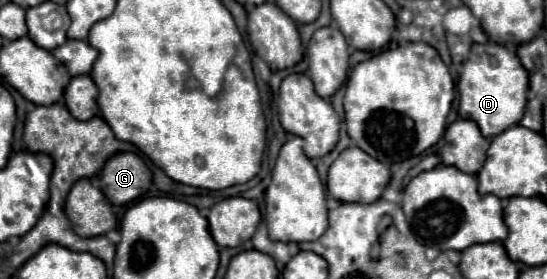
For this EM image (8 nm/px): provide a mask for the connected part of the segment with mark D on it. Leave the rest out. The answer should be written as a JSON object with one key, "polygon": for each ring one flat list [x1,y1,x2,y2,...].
{"polygon":[[494,42,472,44,470,58,464,62,464,70,458,80,458,114,466,120,474,120,482,136,496,136,522,120,526,108,526,90,528,72,514,52]]}

